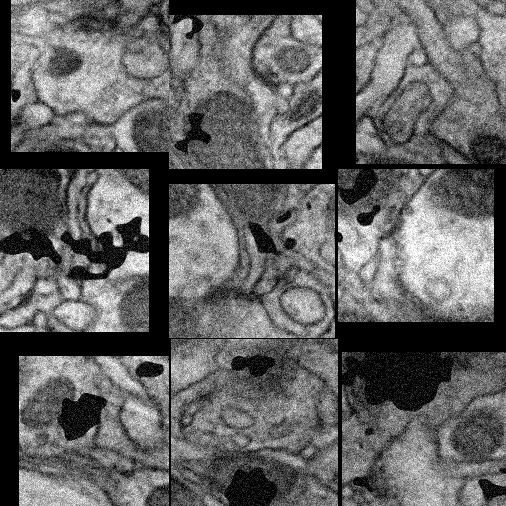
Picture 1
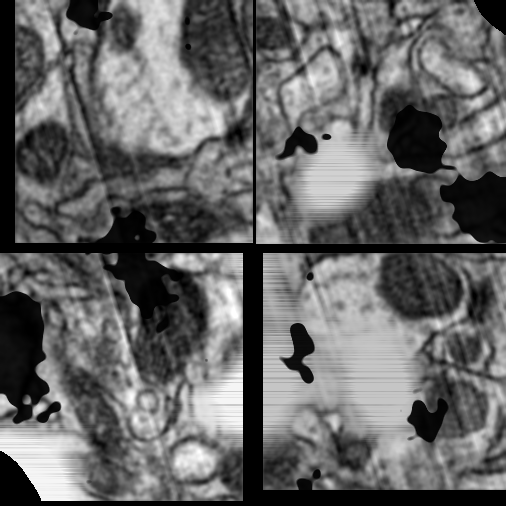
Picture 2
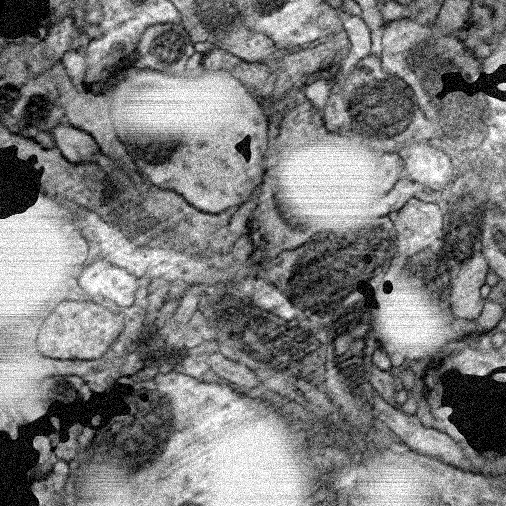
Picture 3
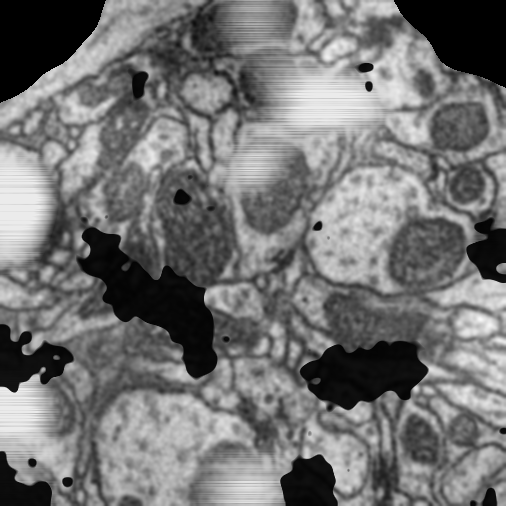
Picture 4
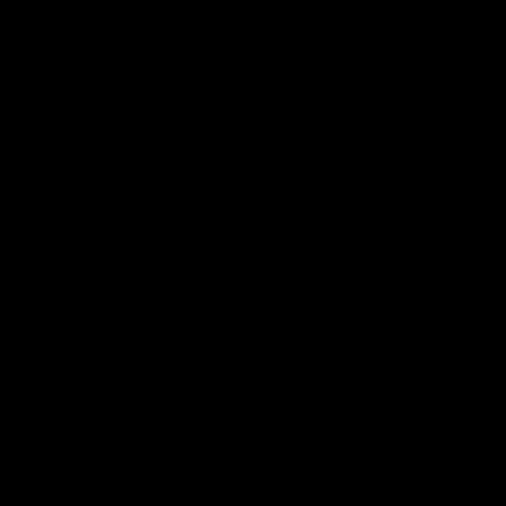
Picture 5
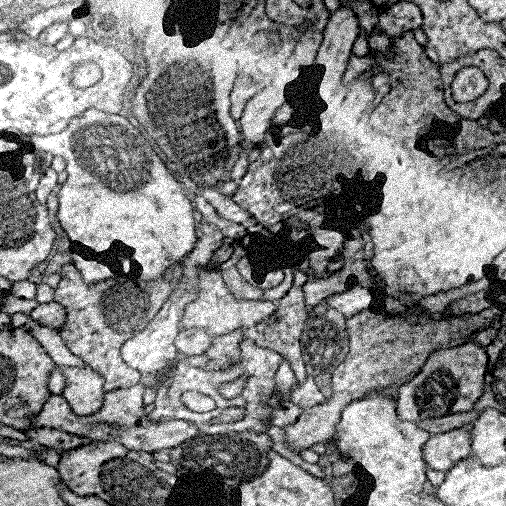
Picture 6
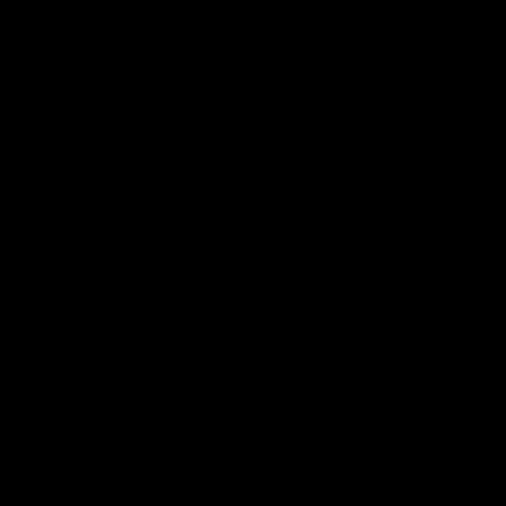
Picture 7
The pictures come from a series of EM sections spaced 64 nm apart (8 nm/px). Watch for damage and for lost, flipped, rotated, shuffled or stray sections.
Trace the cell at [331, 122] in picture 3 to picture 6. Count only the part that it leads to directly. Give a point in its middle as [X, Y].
[50, 314]

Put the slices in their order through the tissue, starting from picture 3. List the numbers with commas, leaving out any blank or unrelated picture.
3, 4, 2, 1, 6

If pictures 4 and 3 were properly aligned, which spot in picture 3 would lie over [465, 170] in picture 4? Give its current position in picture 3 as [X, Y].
[183, 37]

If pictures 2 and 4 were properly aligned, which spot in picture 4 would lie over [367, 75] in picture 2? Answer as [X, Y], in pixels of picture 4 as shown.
[387, 468]

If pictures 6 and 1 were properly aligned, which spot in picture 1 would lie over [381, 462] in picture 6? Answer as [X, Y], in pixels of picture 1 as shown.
[417, 503]

